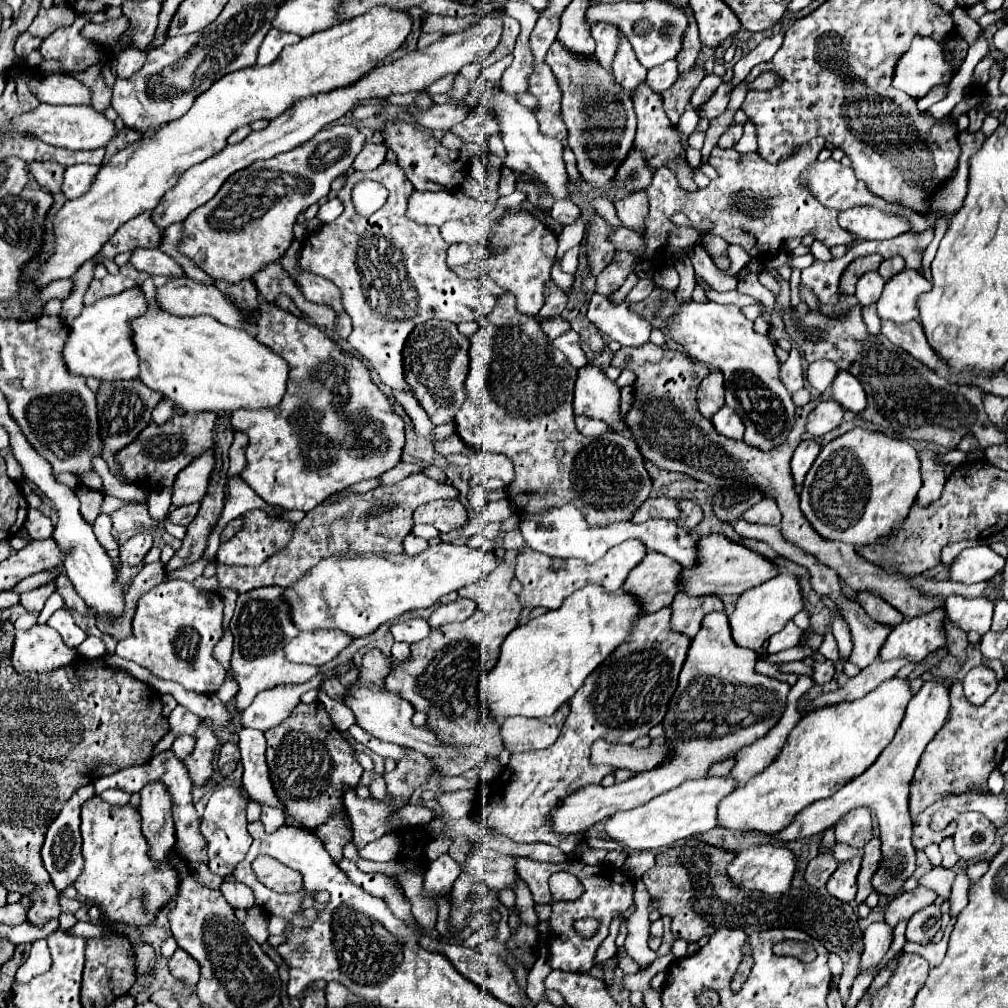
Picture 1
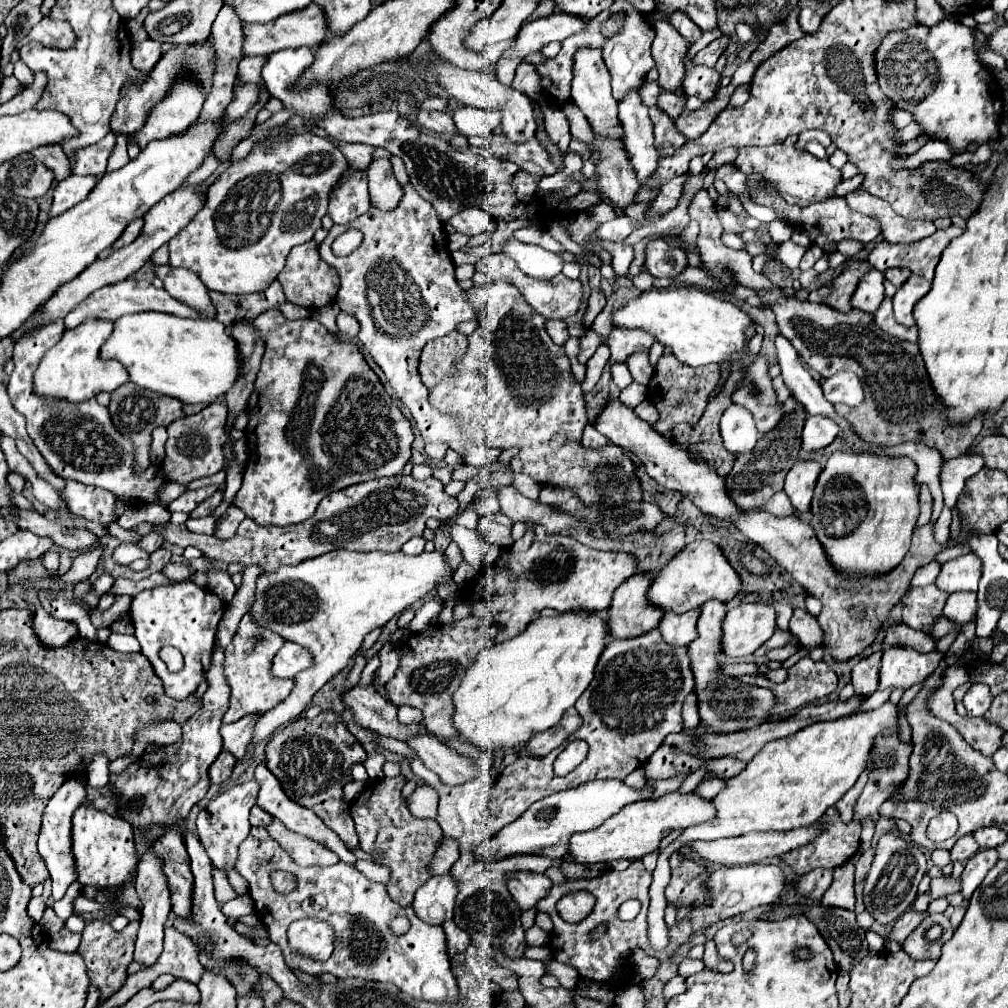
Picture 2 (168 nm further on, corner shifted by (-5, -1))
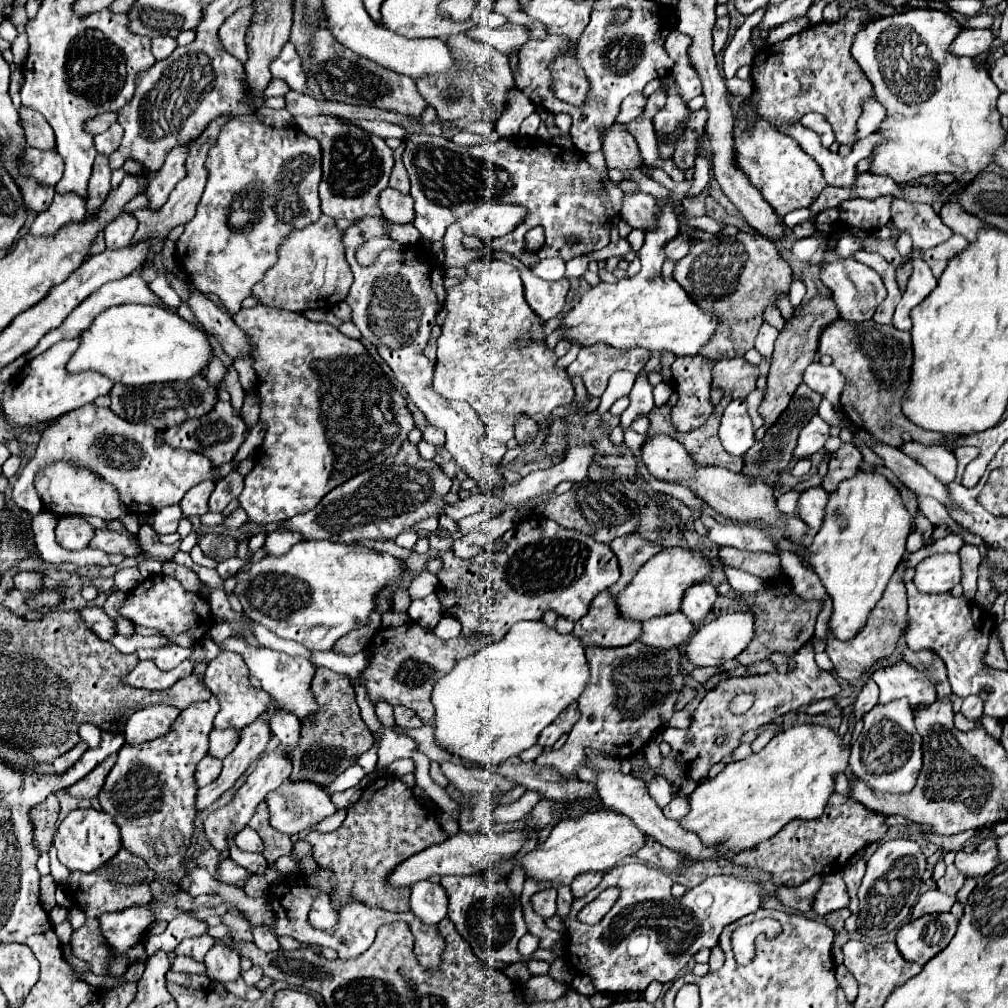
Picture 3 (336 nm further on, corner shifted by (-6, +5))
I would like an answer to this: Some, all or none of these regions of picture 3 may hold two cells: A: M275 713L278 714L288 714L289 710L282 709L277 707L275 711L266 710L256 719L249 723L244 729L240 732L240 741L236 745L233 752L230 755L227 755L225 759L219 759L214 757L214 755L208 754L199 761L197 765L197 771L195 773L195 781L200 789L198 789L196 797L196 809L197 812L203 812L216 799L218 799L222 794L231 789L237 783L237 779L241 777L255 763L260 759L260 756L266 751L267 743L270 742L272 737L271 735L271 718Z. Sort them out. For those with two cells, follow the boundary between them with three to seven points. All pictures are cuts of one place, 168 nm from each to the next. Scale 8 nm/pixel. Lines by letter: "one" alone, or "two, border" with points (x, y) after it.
A: two, border (222, 759), (222, 766), (218, 775), (209, 784), (199, 787)

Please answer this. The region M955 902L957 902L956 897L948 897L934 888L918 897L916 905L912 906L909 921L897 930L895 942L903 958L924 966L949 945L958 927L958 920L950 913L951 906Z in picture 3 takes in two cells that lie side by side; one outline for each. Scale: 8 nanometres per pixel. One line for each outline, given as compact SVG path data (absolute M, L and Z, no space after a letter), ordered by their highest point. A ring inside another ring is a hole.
M929 889L920 895L916 905L912 906L909 921L915 921L927 914L950 912L955 902L957 902L956 897L948 897L939 889Z
M950 912L927 914L898 928L897 949L907 961L924 966L949 945L957 927L958 920Z

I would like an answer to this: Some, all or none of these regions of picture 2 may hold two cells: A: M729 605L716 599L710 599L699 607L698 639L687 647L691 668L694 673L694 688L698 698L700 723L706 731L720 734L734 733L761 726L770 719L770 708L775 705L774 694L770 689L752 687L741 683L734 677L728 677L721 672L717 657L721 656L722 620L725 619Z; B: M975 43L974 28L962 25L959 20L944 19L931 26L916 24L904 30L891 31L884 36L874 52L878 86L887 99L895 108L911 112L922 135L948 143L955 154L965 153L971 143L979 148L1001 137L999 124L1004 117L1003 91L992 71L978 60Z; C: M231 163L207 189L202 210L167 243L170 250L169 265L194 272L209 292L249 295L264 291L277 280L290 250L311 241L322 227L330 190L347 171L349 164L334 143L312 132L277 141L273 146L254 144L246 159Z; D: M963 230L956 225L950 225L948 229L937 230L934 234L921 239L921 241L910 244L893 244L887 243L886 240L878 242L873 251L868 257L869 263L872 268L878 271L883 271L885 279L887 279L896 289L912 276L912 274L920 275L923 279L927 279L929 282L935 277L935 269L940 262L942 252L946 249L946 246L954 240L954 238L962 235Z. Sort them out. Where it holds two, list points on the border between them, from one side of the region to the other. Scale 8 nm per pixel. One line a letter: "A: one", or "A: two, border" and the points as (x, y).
A: one
B: one
C: one
D: two, border (884, 272), (891, 267), (904, 267), (913, 273)

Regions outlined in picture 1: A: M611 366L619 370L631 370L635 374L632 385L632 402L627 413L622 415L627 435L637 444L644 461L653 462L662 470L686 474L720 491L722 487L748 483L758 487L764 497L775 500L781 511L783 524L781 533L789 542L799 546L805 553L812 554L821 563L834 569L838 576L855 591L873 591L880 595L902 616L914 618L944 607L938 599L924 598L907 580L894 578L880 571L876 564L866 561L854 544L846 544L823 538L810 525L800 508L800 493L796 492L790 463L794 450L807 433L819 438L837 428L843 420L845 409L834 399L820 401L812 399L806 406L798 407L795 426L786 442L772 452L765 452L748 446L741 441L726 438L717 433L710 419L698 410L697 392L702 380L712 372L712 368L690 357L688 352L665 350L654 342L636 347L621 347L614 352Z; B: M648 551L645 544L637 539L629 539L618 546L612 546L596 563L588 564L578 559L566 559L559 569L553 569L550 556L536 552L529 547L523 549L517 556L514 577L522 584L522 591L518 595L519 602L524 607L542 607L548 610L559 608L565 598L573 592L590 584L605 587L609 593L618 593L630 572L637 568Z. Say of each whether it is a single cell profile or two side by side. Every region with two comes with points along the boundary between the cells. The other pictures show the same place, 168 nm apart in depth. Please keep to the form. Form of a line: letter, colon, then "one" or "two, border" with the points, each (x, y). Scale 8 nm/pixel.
A: two, border (820, 401), (806, 417), (806, 432)
B: one

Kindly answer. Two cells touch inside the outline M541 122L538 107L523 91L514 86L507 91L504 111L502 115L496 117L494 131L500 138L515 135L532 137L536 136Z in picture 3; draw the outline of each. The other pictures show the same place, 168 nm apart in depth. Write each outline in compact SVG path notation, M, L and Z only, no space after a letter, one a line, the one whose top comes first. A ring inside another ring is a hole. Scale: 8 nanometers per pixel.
M514 86L506 94L506 101L502 115L496 117L494 121L494 131L500 138L520 135L521 122L528 117L531 112L538 112L538 107L526 97L523 91Z
M531 112L531 114L521 122L520 135L527 137L536 136L536 131L541 124L542 119L538 112Z

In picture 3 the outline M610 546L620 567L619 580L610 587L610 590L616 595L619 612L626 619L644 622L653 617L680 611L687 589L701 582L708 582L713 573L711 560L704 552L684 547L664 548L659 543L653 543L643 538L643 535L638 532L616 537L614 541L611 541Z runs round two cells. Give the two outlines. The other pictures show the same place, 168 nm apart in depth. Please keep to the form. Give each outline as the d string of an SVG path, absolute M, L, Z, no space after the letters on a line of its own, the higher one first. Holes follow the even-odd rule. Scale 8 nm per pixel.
M638 532L616 537L614 541L611 541L610 546L617 557L620 567L619 580L610 587L614 595L621 593L631 583L633 577L637 575L637 571L651 557L654 557L664 549L659 543L648 541Z
M684 547L664 548L651 557L633 577L631 583L617 594L619 612L626 619L648 621L653 617L676 613L681 610L687 589L708 582L713 565L708 555L700 550Z

